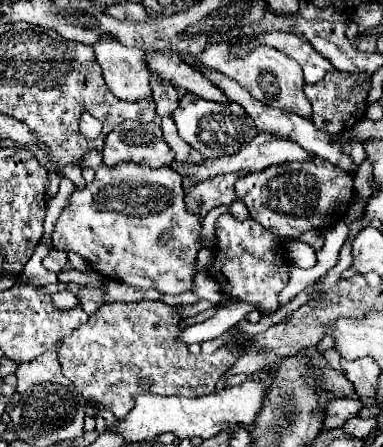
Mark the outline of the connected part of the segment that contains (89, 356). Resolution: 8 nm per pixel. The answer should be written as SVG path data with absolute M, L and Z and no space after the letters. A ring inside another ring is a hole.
M114 301L114 303L104 303L98 311L94 311L88 319L86 325L76 329L70 337L66 337L58 349L58 361L62 365L62 373L76 385L76 389L82 393L82 397L94 399L96 403L106 405L116 419L124 419L128 411L134 405L134 395L136 393L158 393L158 395L184 395L184 397L202 397L214 391L216 381L234 365L234 361L240 357L236 351L226 351L218 349L210 355L192 355L188 347L178 341L180 333L180 317L174 313L176 309L162 303L162 301L138 301L138 303L124 303L124 301ZM142 377L152 379L150 389L142 389L138 381Z

